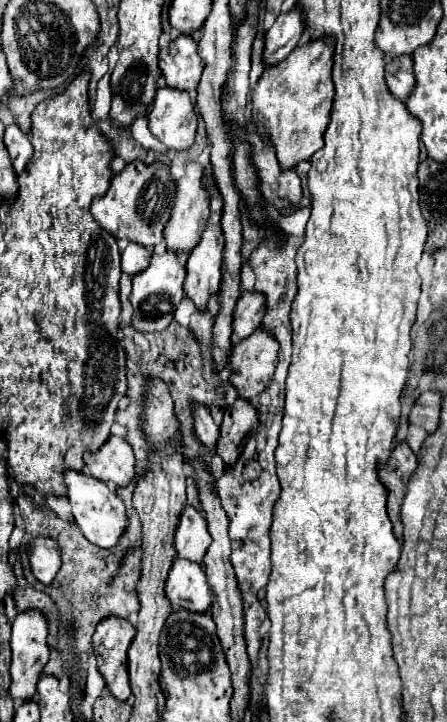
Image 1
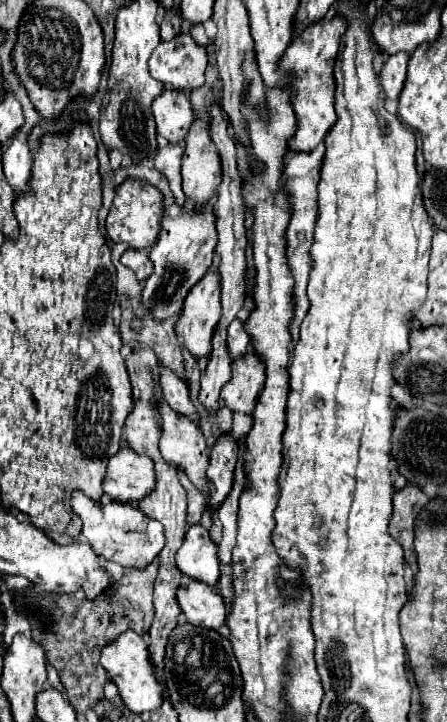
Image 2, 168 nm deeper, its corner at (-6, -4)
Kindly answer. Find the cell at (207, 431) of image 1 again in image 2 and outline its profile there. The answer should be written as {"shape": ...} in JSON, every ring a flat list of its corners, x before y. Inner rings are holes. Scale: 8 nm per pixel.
{"shape":[[160,366,160,388,162,388,162,394,164,394,164,400,176,410,176,412,182,412,186,414,190,420,198,422,196,418,196,412,194,412,194,406,188,398,188,386,184,384,182,378,178,378,170,368,164,368]]}

